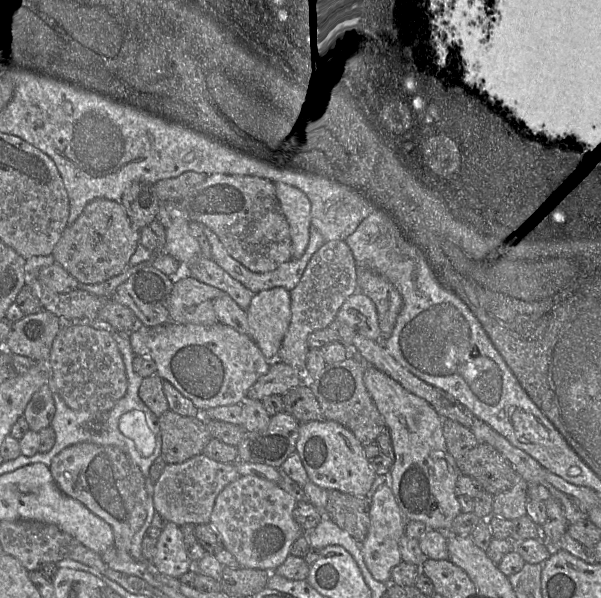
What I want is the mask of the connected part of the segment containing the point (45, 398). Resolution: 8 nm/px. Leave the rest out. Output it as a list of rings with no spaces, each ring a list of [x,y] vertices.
[[[44,384],[33,394],[24,410],[29,430],[39,432],[51,426],[55,410],[51,389],[48,384]]]

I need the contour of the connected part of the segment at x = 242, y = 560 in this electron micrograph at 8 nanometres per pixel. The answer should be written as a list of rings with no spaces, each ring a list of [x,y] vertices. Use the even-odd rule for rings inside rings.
[[[240,476],[217,496],[209,524],[219,534],[223,548],[235,557],[241,567],[274,571],[284,563],[292,544],[304,533],[293,516],[296,503],[295,498],[277,483],[257,476]]]

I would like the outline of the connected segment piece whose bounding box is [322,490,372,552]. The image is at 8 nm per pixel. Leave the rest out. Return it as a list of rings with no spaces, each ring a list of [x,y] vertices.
[[[328,490],[327,504],[325,506],[324,511],[322,511],[324,513],[324,515],[327,516],[331,521],[333,521],[339,528],[346,531],[351,537],[353,537],[358,543],[361,544],[361,552],[362,552],[362,543],[364,542],[364,540],[365,540],[365,538],[366,538],[366,536],[369,532],[371,502],[372,502],[371,496],[354,496],[354,495],[351,495],[351,494],[340,492],[338,490]]]

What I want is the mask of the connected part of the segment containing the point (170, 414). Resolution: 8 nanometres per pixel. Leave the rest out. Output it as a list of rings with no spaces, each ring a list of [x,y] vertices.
[[[171,410],[158,417],[161,432],[162,451],[167,464],[182,463],[203,453],[212,438],[207,420],[200,417],[181,416]]]

